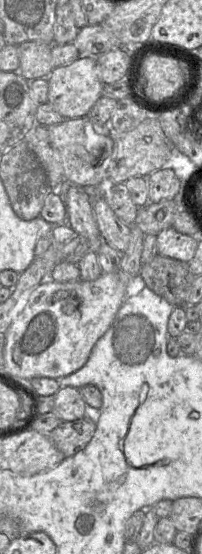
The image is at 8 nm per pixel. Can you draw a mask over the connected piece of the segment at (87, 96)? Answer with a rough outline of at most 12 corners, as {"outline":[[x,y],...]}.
{"outline":[[95,57],[54,67],[48,103],[86,117],[103,96]]}

